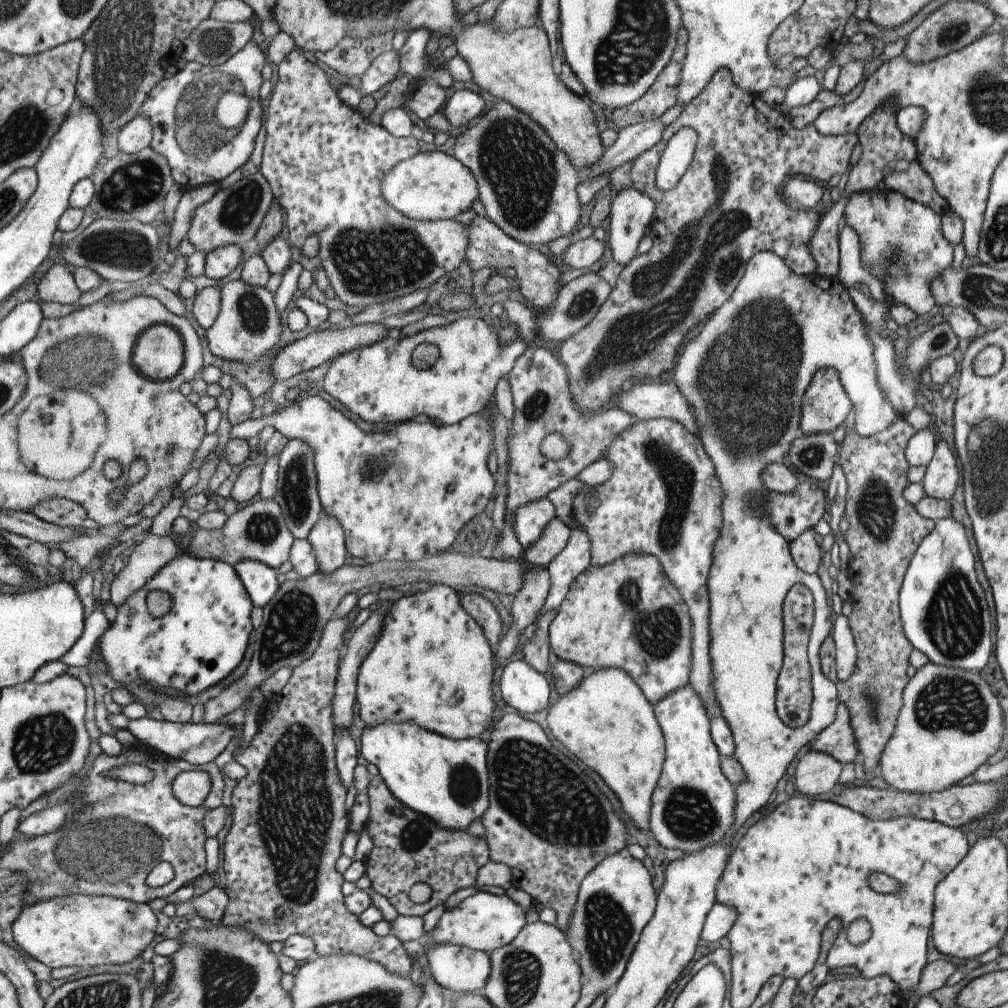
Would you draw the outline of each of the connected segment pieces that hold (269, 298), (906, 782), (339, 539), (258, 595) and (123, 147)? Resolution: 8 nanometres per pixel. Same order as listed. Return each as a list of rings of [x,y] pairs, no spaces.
[[[241,280],[231,281],[220,288],[220,307],[213,324],[205,330],[209,352],[225,361],[252,365],[271,350],[279,336],[279,312],[272,294],[265,287],[254,287]]]
[[[925,663],[916,669],[902,692],[902,703],[893,732],[877,761],[876,773],[888,787],[910,793],[937,792],[967,778],[1001,746],[1003,711],[977,672]]]
[[[321,512],[318,521],[311,527],[305,539],[311,545],[316,560],[315,574],[330,575],[345,564],[344,558],[347,552],[344,547],[344,534],[341,525],[334,517],[329,517]]]
[[[251,559],[237,561],[233,566],[249,595],[252,606],[262,606],[271,600],[277,587],[277,571]]]
[[[137,114],[119,130],[116,140],[118,152],[133,154],[148,146],[151,140],[152,128],[149,121]]]

